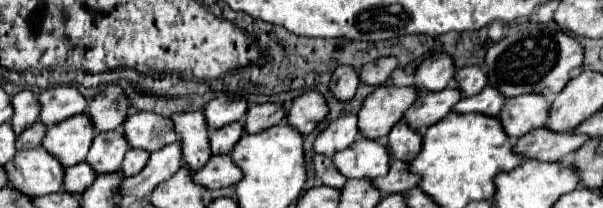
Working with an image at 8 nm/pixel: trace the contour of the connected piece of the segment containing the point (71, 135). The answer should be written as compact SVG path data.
M82 113L62 121L60 125L48 127L42 139L42 147L56 159L60 159L62 165L70 167L86 159L94 135L96 135L94 125L90 123L88 115Z

